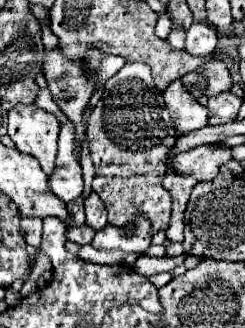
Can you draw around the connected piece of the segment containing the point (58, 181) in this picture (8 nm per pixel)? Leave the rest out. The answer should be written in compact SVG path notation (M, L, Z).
M66 120L60 130L56 170L48 178L48 186L64 202L72 202L74 198L78 198L84 188L82 168L80 162L76 162L74 148L76 148L76 130L72 120Z

